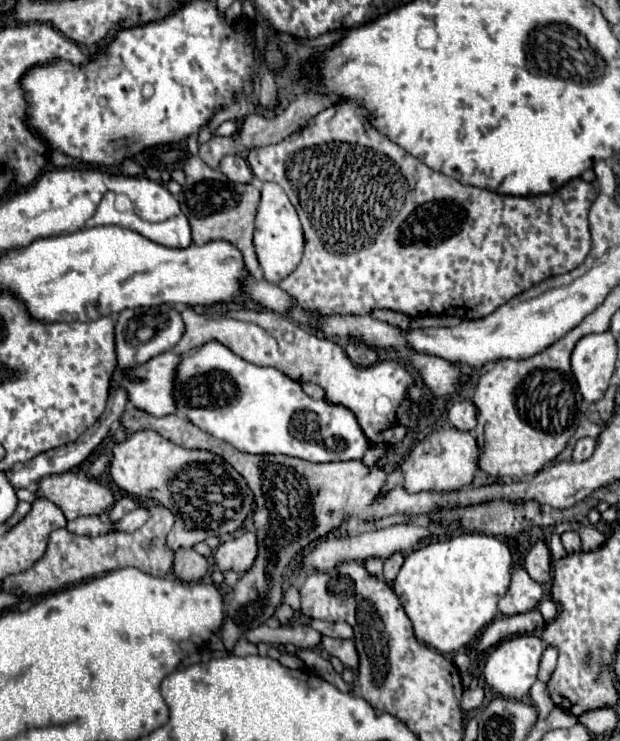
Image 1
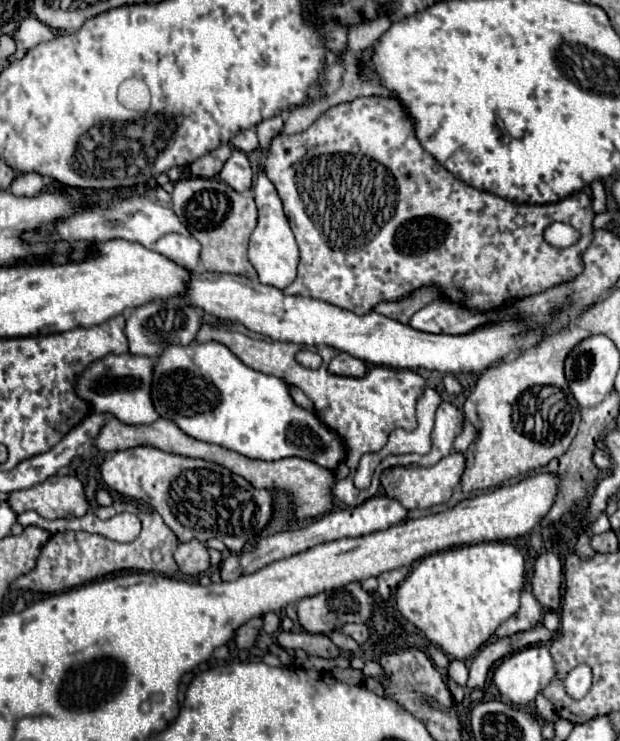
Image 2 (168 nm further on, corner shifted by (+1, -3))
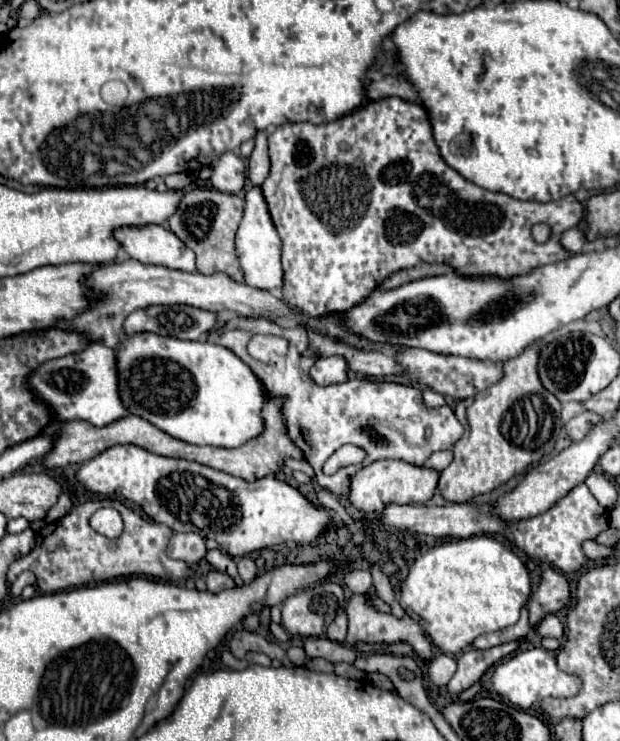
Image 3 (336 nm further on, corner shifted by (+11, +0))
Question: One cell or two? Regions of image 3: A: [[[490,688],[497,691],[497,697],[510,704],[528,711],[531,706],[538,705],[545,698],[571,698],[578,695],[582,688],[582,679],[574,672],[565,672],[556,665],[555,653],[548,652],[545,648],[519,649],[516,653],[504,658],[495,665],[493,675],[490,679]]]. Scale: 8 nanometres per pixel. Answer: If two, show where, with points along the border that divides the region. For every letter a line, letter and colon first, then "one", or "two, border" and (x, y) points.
A: one

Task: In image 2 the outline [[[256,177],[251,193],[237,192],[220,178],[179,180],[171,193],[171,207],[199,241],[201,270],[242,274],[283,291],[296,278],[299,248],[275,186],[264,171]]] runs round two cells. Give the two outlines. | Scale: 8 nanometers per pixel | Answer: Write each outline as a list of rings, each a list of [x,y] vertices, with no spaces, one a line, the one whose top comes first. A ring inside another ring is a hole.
[[[264,171],[259,172],[256,177],[251,194],[256,203],[258,219],[248,242],[248,260],[255,268],[261,284],[274,286],[283,291],[296,278],[300,258],[299,248],[291,226],[285,217],[283,204],[275,186],[264,174]]]
[[[189,177],[174,183],[171,198],[172,211],[199,241],[201,270],[242,274],[249,280],[258,279],[255,268],[248,260],[248,242],[258,219],[253,194],[237,192],[220,178]]]

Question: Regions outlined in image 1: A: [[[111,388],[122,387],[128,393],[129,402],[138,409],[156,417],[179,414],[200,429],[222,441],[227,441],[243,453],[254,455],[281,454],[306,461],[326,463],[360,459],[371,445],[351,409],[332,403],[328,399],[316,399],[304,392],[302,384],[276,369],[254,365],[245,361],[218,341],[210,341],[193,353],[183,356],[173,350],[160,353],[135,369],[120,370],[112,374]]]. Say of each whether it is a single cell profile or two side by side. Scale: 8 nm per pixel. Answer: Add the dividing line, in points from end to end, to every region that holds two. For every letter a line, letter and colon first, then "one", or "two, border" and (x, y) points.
A: two, border (182, 356), (174, 377), (174, 400), (177, 413)

